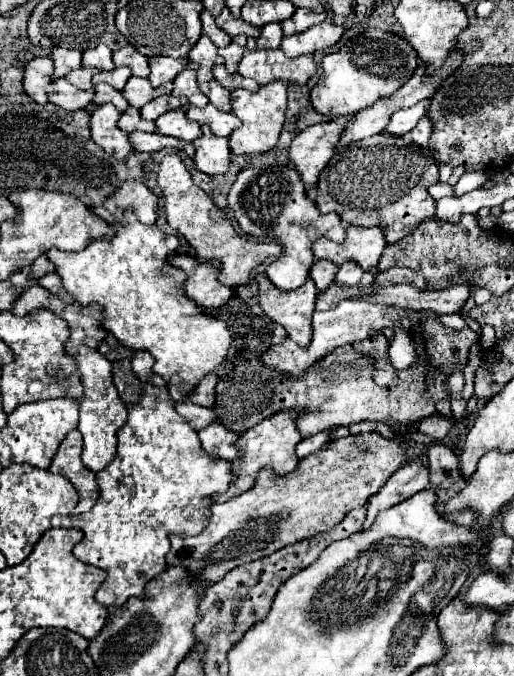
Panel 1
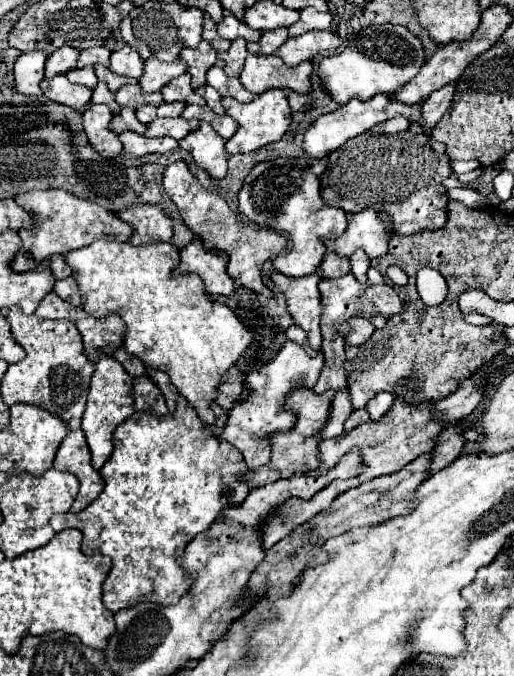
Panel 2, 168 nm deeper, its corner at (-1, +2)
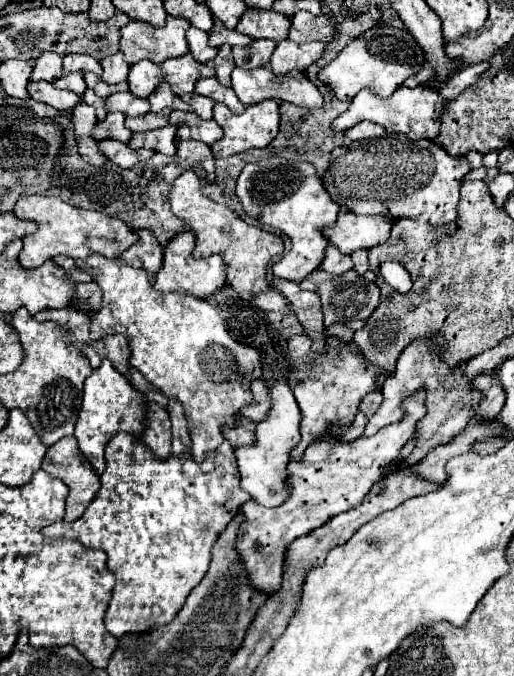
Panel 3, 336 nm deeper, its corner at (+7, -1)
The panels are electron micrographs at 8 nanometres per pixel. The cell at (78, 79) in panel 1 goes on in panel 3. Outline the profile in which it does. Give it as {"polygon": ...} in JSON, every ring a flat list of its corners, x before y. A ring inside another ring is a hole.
{"polygon":[[79,71,69,73,69,75,61,75,59,79,53,81,53,85,59,87,59,89,69,89,69,91,79,93,79,95,83,95,85,89,87,89,87,85,83,81,83,73,79,73]]}

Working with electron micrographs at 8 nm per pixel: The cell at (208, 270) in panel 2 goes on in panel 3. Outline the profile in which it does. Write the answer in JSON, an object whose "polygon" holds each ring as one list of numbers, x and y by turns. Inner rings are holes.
{"polygon":[[191,231,179,233,171,239,171,243,165,247,165,259,163,267,155,277,153,287,159,291,177,291,177,293,189,293,195,297,209,297,217,293,225,285,225,263,219,255,211,255,207,259,195,259,195,237]]}

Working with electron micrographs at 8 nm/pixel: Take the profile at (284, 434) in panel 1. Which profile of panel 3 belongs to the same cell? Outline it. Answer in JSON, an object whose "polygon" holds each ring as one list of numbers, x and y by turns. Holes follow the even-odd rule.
{"polygon":[[293,335,288,341,288,356,289,356,289,373,288,384,291,387,293,395,295,395,295,401,301,409,301,441,299,445,291,451,291,459,293,461,301,461,303,459,303,451,315,441,315,439,321,439,321,437,327,437,329,435,329,425,339,425,341,429,343,427,349,427,355,413,359,411,359,403,361,399,371,393,375,389,375,377,379,375,379,369,375,367,367,367,363,363,363,357,355,351,353,343,349,345,339,345,335,347,335,351,329,355,327,353,317,354,311,351,311,339,307,335]]}

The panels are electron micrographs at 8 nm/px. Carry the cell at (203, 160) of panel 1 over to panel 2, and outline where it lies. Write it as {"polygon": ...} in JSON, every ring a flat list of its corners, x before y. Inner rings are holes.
{"polygon":[[201,122,199,130,179,140,179,148,191,152,195,162,207,170,213,178,225,178,227,174,227,150,225,140,213,132,207,122]]}

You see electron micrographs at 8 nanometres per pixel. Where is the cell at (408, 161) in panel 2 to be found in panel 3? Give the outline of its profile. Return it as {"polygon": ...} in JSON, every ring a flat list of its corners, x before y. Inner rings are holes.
{"polygon":[[385,135,379,139,355,141,347,147,333,149,329,169,325,171,321,181,327,193,331,195,331,199,337,205,347,205,349,211,355,211,361,215,387,215,391,219,427,215,431,225,445,225,445,223,455,221,457,217,455,205,459,201,459,187,461,187,463,175,469,171,471,167,465,157,451,157,441,145,429,139,413,141,407,135]]}

